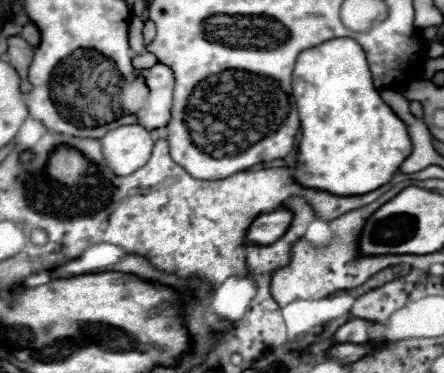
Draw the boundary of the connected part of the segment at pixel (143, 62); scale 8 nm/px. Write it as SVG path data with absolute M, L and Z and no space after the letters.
M149 52L137 54L137 56L133 58L133 66L139 68L139 70L143 70L143 68L151 68L155 62L157 62L157 56L155 56L155 54L149 54Z

